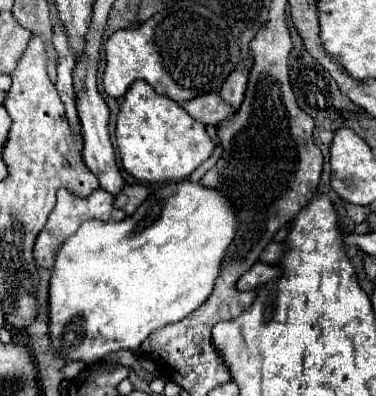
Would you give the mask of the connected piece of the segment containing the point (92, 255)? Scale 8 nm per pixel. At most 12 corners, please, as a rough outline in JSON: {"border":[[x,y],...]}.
{"border":[[161,184],[59,248],[51,344],[139,352],[213,292],[225,192]]}

